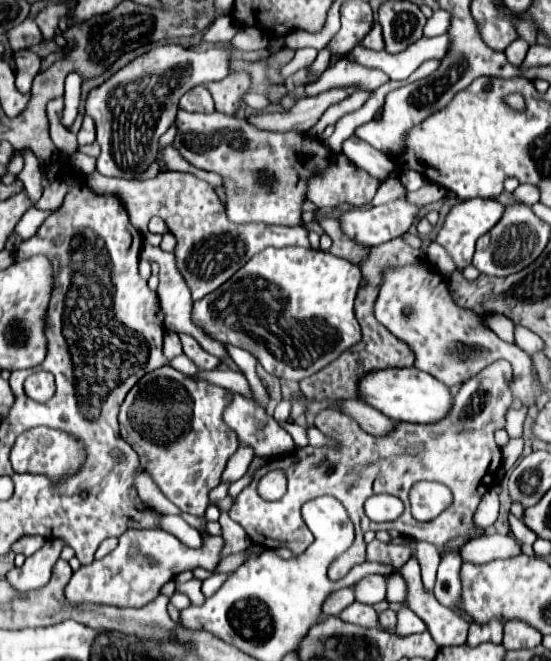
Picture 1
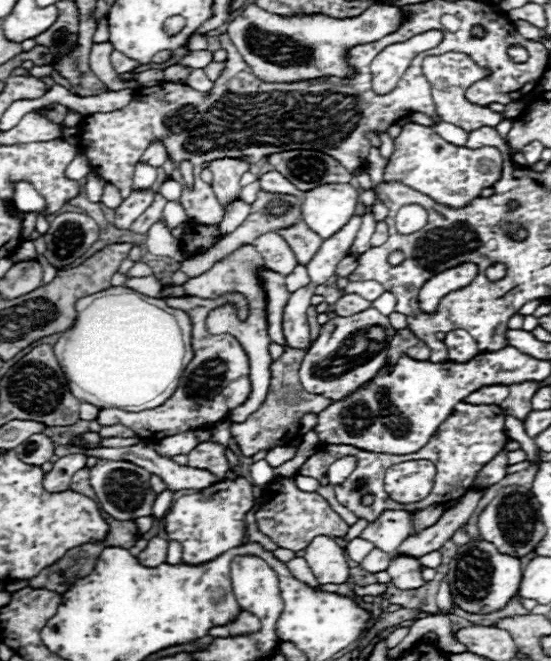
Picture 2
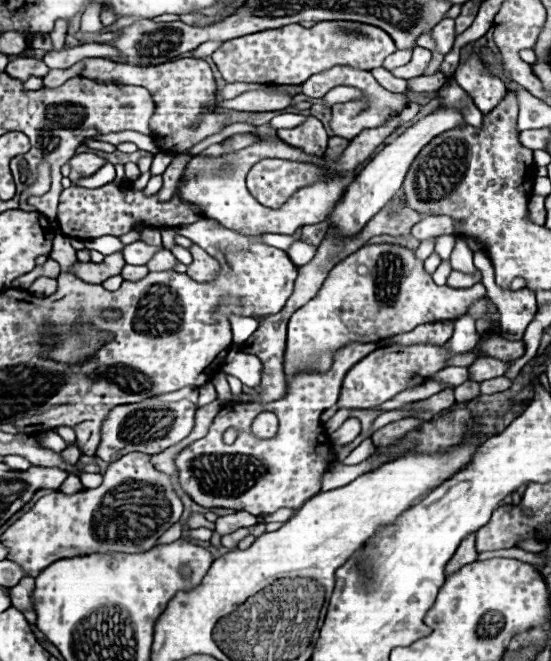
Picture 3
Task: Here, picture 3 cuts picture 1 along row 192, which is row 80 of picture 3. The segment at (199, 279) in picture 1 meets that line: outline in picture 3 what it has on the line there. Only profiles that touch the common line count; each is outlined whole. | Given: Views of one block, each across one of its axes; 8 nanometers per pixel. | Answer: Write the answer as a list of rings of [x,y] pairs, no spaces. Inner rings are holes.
[[[88,58],[82,62],[84,78],[148,88],[156,104],[156,112],[150,120],[152,136],[160,150],[166,154],[186,152],[208,136],[214,136],[232,124],[230,116],[224,112],[206,112],[206,106],[216,100],[216,78],[212,76],[208,62],[202,58],[180,58],[168,64],[158,64],[156,68],[136,68],[132,64],[116,64],[104,58]]]

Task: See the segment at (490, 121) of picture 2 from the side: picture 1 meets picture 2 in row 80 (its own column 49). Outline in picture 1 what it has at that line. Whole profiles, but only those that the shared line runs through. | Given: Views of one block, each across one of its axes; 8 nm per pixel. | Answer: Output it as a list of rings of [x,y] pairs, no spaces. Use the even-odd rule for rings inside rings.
[[[46,426],[32,428],[18,436],[12,446],[10,462],[14,472],[32,472],[32,474],[46,474],[46,476],[68,476],[74,474],[84,462],[82,446],[60,430],[52,430]]]

